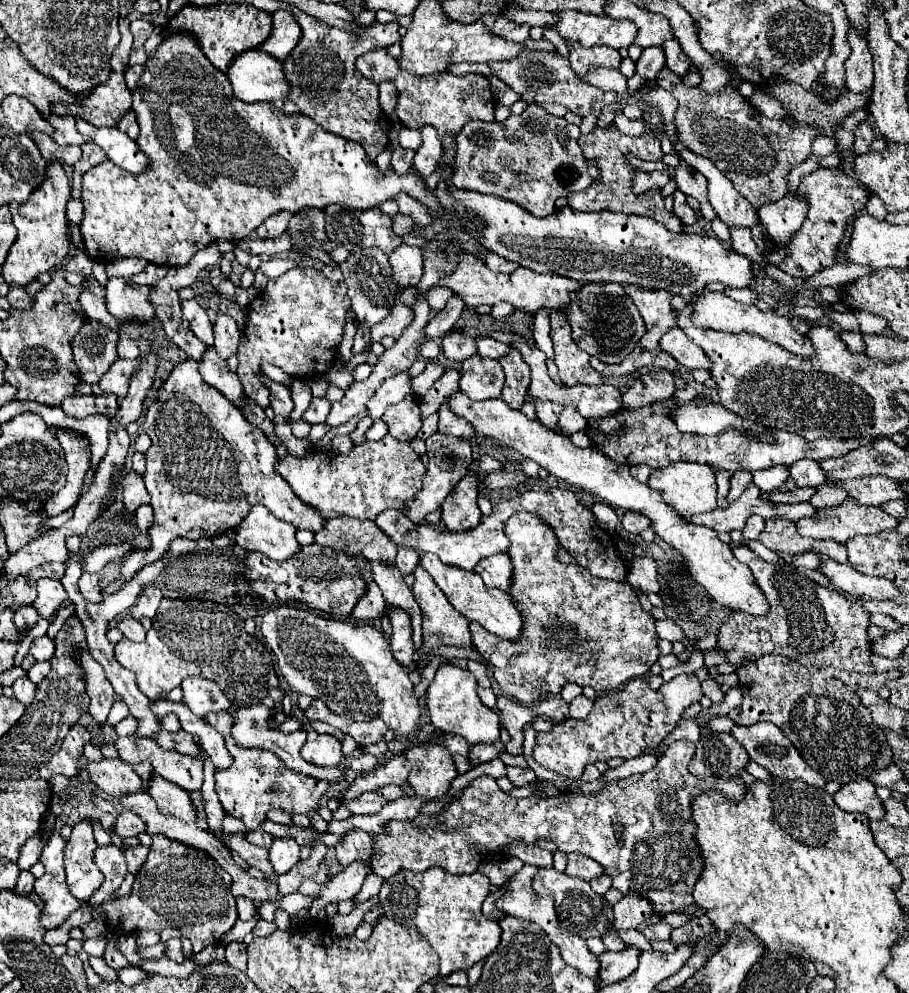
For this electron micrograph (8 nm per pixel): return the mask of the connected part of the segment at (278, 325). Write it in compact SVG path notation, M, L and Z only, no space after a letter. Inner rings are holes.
M294 266L280 278L268 280L264 292L248 306L248 324L244 328L246 342L238 348L240 366L236 370L246 396L258 406L270 406L270 388L262 382L262 362L270 362L293 378L315 378L324 375L331 367L331 350L342 342L344 316L350 308L344 282L328 280L316 268ZM325 365L327 369L316 369Z

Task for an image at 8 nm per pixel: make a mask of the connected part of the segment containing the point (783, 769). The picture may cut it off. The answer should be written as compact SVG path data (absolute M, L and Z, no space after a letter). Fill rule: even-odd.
M758 722L752 726L734 726L730 730L730 736L744 746L744 750L748 752L748 756L764 766L772 776L782 778L782 780L804 780L806 784L814 786L814 788L822 788L826 784L826 780L822 778L822 774L818 774L816 770L810 770L810 766L806 766L806 760L798 754L798 750L792 746L792 742L786 738L786 734L768 722Z

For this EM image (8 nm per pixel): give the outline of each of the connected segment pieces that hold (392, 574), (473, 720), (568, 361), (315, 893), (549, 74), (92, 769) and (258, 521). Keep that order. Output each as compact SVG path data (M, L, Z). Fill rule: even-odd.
M372 562L374 566L374 580L378 588L384 594L384 600L388 606L402 608L412 618L412 642L414 650L422 648L422 612L418 602L414 600L412 590L402 582L402 574L396 568L380 566L378 562Z
M442 664L436 670L432 684L428 686L426 704L430 710L430 722L440 732L456 732L468 744L478 742L496 742L500 740L500 718L494 710L484 706L476 694L476 680L468 670L462 670L454 664Z
M562 312L550 314L550 338L554 342L554 362L558 366L558 376L566 386L576 384L602 384L602 376L594 372L588 364L590 356L580 350L572 336L570 326L566 324L566 316Z
M356 862L354 866L348 866L340 874L328 878L328 882L324 882L324 884L318 884L314 880L302 882L298 892L312 898L310 914L312 914L312 918L320 920L320 918L324 918L326 906L340 904L344 900L352 900L356 896L356 892L362 888L362 882L368 872L370 872L370 866L362 866Z
M524 48L516 58L508 60L508 62L490 62L488 66L490 66L494 76L498 76L502 82L506 82L528 104L532 100L534 102L560 102L570 112L574 112L574 114L584 118L584 116L588 116L592 112L592 104L600 102L604 98L604 92L600 88L582 82L574 74L574 70L570 66L570 60L560 56L554 50L544 52L544 50L528 50L528 48Z
M102 758L100 762L88 762L84 772L96 786L100 786L100 790L114 798L118 794L142 790L140 776L134 772L132 764L124 762L122 758Z
M254 506L242 520L236 528L236 542L246 550L252 546L252 550L278 562L292 558L300 550L296 528L274 518L264 506Z

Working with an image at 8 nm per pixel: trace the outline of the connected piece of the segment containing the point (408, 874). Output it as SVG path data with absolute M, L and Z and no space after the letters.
M430 868L426 872L400 870L392 878L384 880L378 900L384 916L406 928L416 926L418 932L438 952L440 976L448 976L454 970L468 970L478 960L486 958L500 944L500 926L484 918L482 902L490 894L490 882L484 874L452 876L442 868Z

